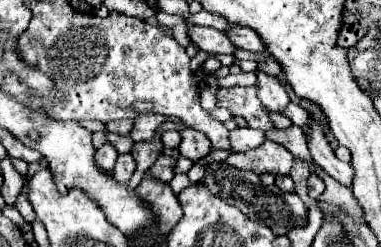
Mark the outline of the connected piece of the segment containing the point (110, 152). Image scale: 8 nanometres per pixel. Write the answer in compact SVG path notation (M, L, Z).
M105 141L105 143L97 149L95 159L97 159L97 165L99 165L103 171L113 171L113 165L115 165L117 155L119 155L117 149L115 149L109 141Z

